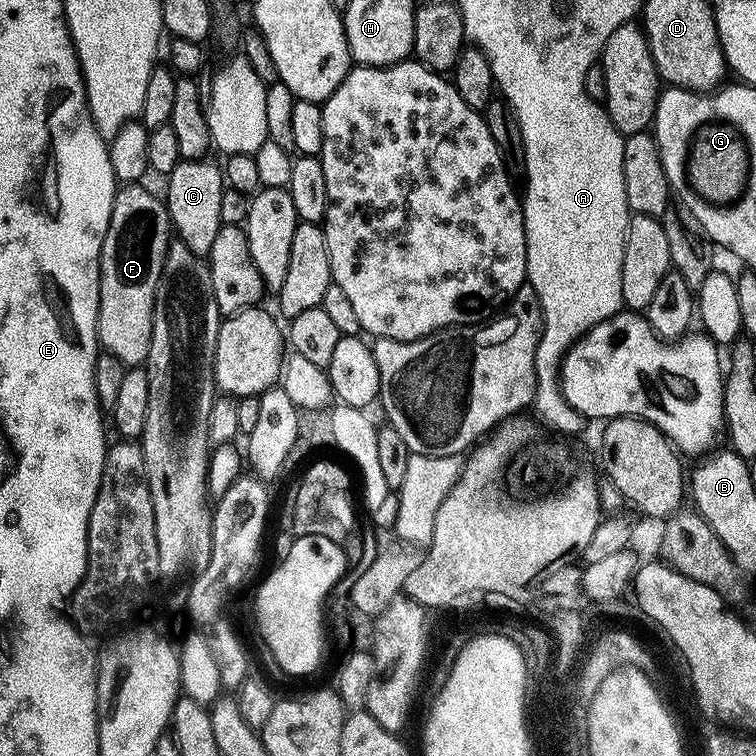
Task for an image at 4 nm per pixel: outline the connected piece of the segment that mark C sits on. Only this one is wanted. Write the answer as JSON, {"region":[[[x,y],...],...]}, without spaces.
{"region":[[[201,158],[199,160],[181,159],[179,164],[174,166],[172,172],[167,173],[168,216],[172,219],[172,227],[175,235],[183,240],[190,250],[198,257],[207,257],[210,246],[214,244],[214,234],[222,227],[220,211],[224,208],[224,173],[221,165],[212,161],[212,158]]]}

